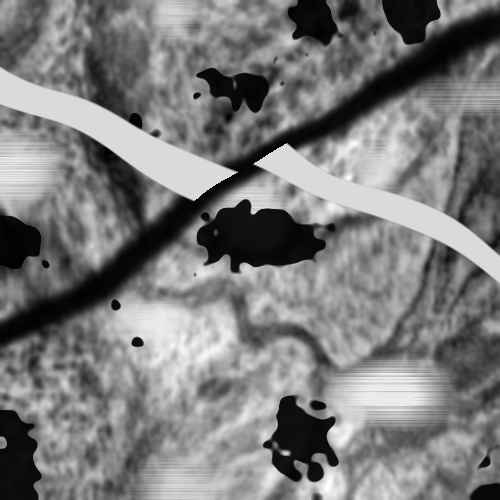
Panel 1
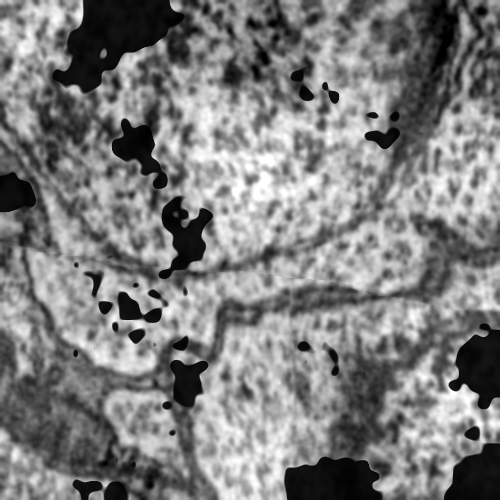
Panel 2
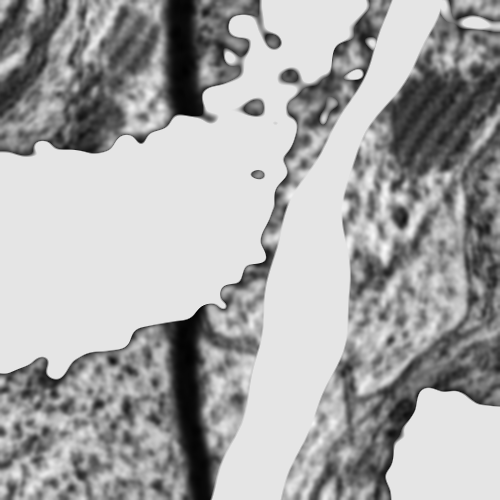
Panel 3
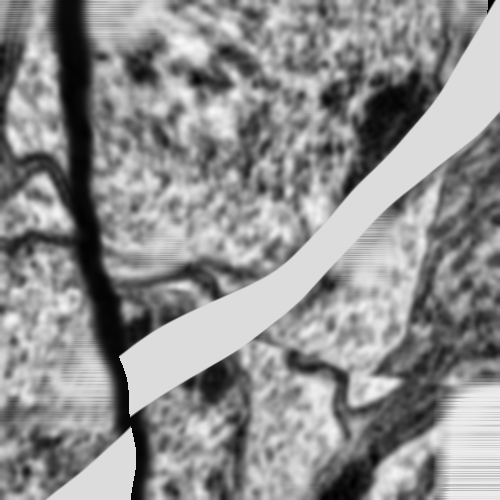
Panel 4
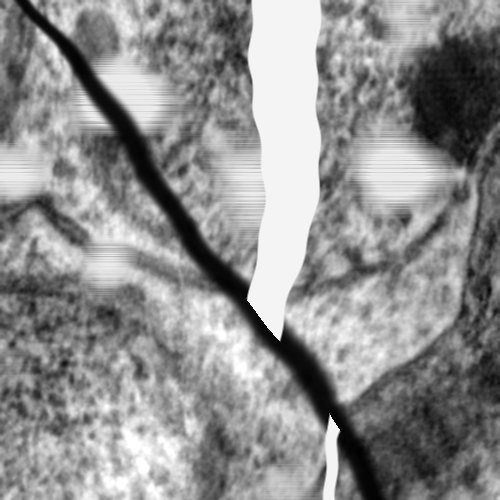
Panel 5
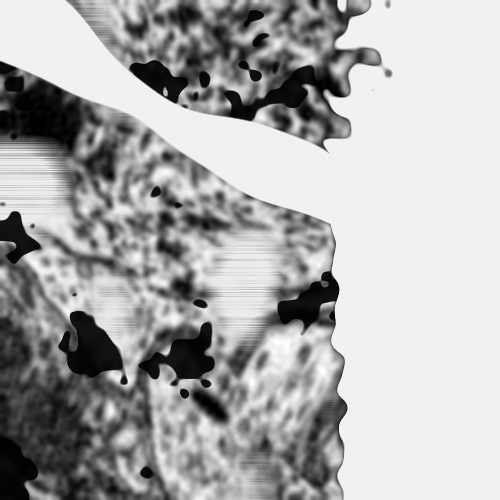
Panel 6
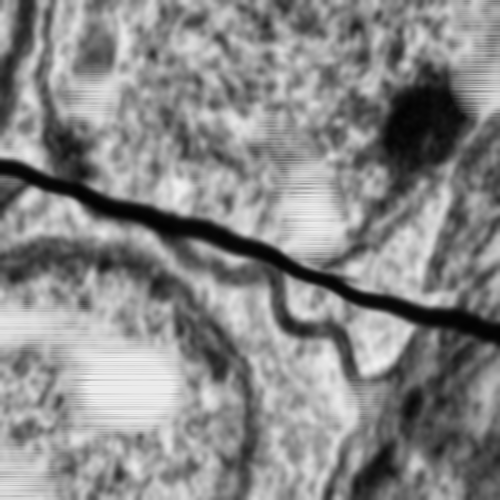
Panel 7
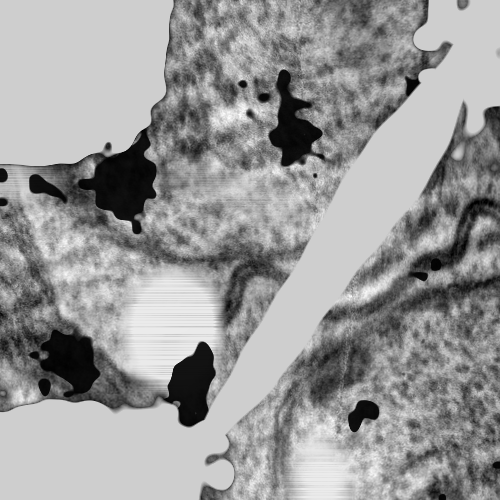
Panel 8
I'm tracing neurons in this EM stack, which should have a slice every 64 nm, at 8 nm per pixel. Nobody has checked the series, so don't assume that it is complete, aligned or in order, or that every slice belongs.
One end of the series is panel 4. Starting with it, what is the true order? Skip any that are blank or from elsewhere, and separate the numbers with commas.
4, 8, 7, 3, 5, 6, 1, 2

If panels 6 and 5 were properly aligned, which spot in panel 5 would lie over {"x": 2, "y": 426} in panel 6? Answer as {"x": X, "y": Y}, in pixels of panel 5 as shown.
{"x": 467, "y": 435}

